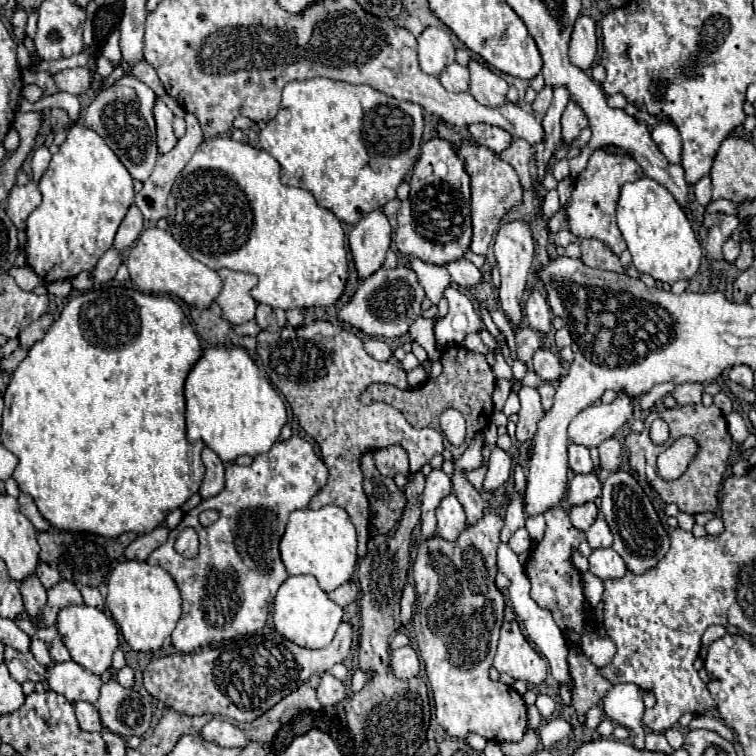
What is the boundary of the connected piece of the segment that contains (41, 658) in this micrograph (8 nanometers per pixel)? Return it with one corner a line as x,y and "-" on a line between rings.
31,637
31,653
35,655
35,659
37,659
43,667
49,667
49,665
53,663
53,659
51,659
45,643
41,643
41,641
37,641
37,639
33,639
33,637

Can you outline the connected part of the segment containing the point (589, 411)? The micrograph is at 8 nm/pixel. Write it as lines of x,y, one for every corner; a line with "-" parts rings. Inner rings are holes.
619,391
611,403
593,403
569,425
569,439
585,447
597,447
613,437
633,417
633,399

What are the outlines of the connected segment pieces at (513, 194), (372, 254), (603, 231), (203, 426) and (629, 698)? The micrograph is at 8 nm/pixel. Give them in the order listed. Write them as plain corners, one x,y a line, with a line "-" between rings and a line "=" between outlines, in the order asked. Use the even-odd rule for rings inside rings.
461,145
459,155
465,161
465,169
471,177
473,237
471,237
471,247
469,249
477,255
485,255
497,227
501,225
503,215
511,207
515,207
517,203
521,203
521,185
519,185
519,179
517,179
517,173
513,171
513,167
509,167
509,163
501,163
501,159
497,159
497,155
487,147
=
381,211
365,215
349,233
349,249
353,253
359,281
373,275
385,261
391,245
391,225
=
595,149
587,161
587,167
575,179
575,187
573,187
569,205
559,209
557,215
553,215
549,219
549,231
557,233
557,231
567,229
577,237
593,237
593,239
603,241
615,255
621,255
627,249
627,245
623,241
623,235
621,235
621,231
617,227
617,219
615,219
619,191
621,191
623,183
637,181
641,177
643,177
643,171
633,157
609,153
605,149
=
209,347
191,369
185,383
187,399
187,441
203,441
223,463
241,455
263,455
287,423
285,403
267,379
261,379
259,367
241,347
=
621,683
613,685
607,695
603,697
603,711
611,721
619,721
623,727
631,727
631,737
633,745
637,749
643,749
643,737
645,737
645,727
643,727
643,691
633,685
633,683

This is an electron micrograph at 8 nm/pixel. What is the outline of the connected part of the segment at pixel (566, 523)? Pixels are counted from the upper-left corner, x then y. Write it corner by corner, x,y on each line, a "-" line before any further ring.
551,507
549,511
545,511
545,521
547,521
545,539
541,543
537,543
537,547
531,553
531,559
525,565
525,571
531,579
531,597
537,601
537,605
541,605
553,613
555,623
563,629
563,633
567,633
567,631
581,633
583,637
581,637
579,647
585,653
585,657
589,657
589,661
595,667
605,667
611,663
611,659
615,655
615,647
609,637
597,637
595,627
587,617
589,605
583,595
581,573
571,563
571,549
575,545
579,545
581,541
585,541
585,533
571,525
569,513
563,507

